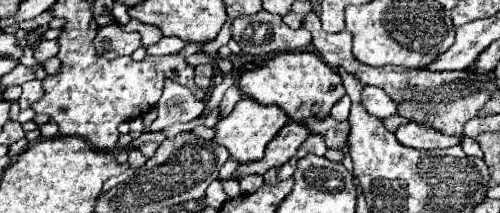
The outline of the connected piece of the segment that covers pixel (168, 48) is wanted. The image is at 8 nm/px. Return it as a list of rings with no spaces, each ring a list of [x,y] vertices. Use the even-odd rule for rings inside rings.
[[[162,37],[156,45],[152,47],[146,47],[146,53],[148,55],[174,55],[178,53],[186,43],[180,41],[178,37]]]

